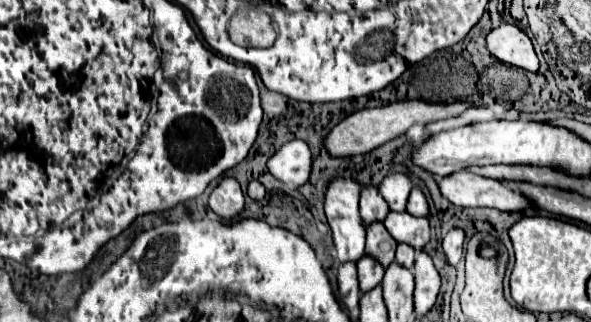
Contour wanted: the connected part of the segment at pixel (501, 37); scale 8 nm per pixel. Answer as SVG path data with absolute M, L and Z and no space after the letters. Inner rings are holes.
M502 23L486 35L486 45L496 59L534 73L538 71L538 57L534 53L532 41L520 27Z

